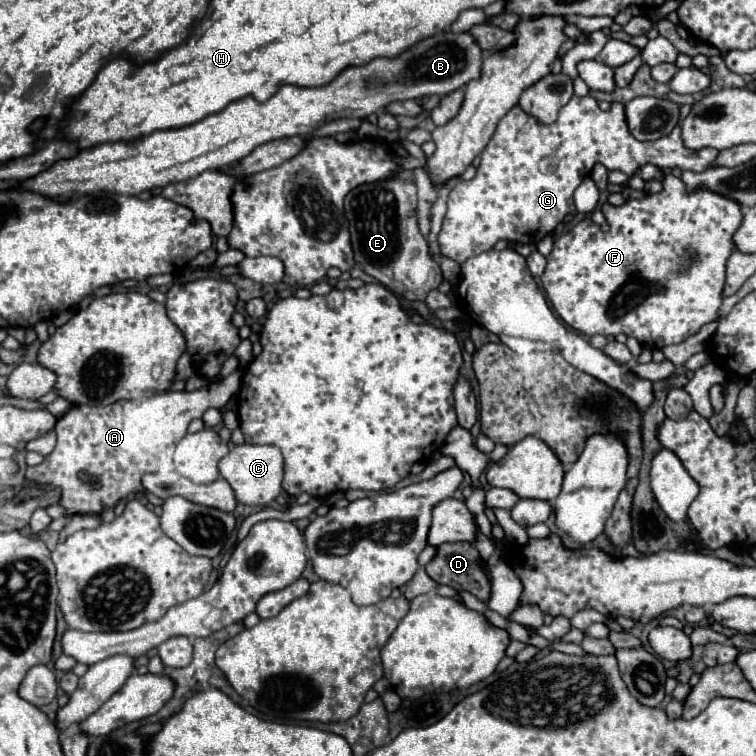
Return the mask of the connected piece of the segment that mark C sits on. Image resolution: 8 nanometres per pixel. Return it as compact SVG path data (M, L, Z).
M241 444L241 446L233 446L229 450L229 454L225 458L221 458L219 472L233 488L237 502L247 504L247 506L267 506L281 492L283 456L281 456L281 450L275 446Z

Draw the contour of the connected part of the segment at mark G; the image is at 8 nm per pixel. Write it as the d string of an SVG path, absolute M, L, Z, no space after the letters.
M573 96L553 124L543 124L519 106L513 106L501 118L483 150L475 178L459 182L449 192L449 208L439 234L441 254L461 264L473 254L491 250L499 240L515 244L541 242L567 214L575 212L573 192L591 174L595 164L627 176L649 162L657 168L701 172L713 166L717 154L713 148L701 148L697 152L685 148L679 126L655 142L635 140L625 122L625 106L619 102L613 102L609 110L601 110L595 98Z

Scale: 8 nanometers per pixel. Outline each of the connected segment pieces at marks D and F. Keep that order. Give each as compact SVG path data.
M451 542L439 546L437 556L425 566L425 572L437 584L447 584L457 592L471 592L481 602L487 602L491 586L479 562L479 552L471 542Z
M673 174L663 178L663 190L659 194L649 194L641 200L627 200L623 206L611 206L605 204L603 208L605 220L609 224L609 230L601 230L599 224L595 224L591 218L585 218L581 222L577 222L569 232L565 232L561 238L555 240L555 246L551 250L551 254L547 256L547 268L541 276L543 282L543 290L547 292L547 298L551 300L555 312L561 316L561 320L565 324L569 324L571 328L575 328L581 334L593 336L593 334L603 334L603 336L617 336L617 334L625 334L625 336L633 336L641 342L641 346L645 348L663 348L669 344L679 344L685 338L689 338L691 334L695 334L703 324L715 320L719 306L721 306L721 292L725 286L725 262L731 256L731 252L735 250L733 246L733 234L741 224L741 206L735 200L729 200L721 194L709 192L709 190L697 190L687 194L685 186L681 182L681 178L675 178Z

